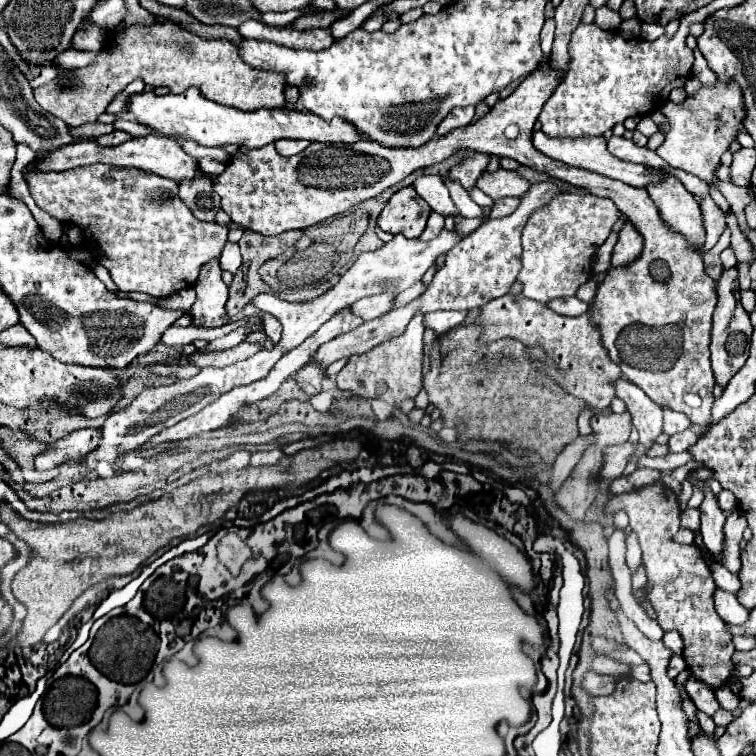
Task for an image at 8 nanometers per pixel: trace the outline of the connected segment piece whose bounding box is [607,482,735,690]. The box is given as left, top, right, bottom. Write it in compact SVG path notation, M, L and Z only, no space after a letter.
M661 482L649 486L613 496L607 504L607 512L615 514L617 510L625 510L629 514L629 526L633 532L637 532L643 550L643 564L647 568L647 580L651 586L649 602L657 612L657 624L663 628L663 632L677 630L681 634L683 658L691 676L717 690L729 682L735 668L731 660L735 652L733 636L727 632L727 622L717 614L713 602L717 586L701 550L695 544L685 546L673 540L673 534L679 530L681 514L677 496Z

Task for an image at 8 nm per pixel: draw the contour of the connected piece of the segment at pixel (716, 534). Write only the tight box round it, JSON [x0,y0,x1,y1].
[687,472,727,562]

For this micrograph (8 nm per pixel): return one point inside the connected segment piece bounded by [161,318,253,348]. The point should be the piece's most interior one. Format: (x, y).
(176, 336)

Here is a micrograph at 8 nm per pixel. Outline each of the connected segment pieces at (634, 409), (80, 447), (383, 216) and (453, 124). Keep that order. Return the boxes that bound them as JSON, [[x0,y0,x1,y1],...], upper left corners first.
[[615,380,663,448],[35,428,101,470],[377,186,429,238],[437,106,475,136]]

